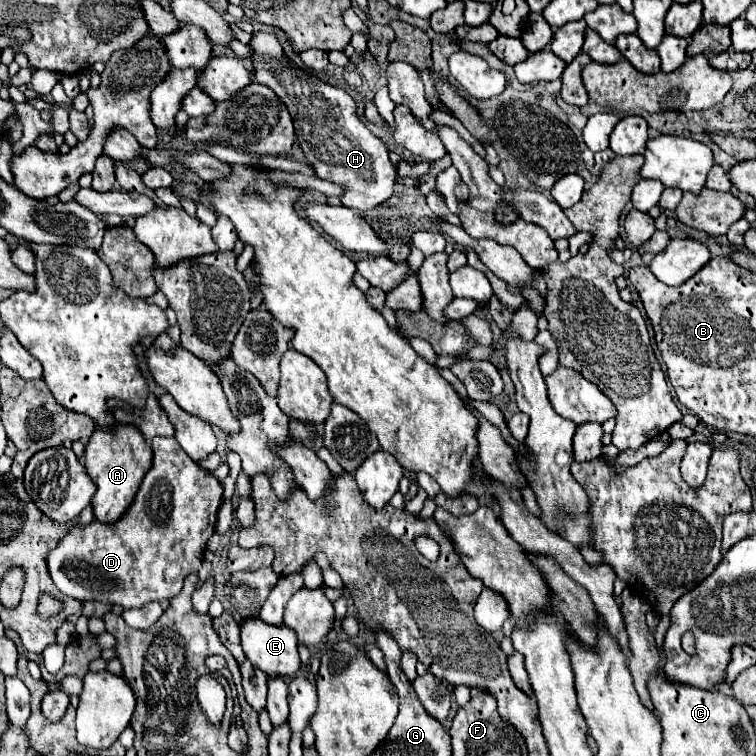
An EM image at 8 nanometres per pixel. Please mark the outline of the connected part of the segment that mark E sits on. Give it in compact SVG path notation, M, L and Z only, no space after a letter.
M244 619L240 625L240 645L244 655L252 661L254 667L262 669L270 677L294 677L300 669L300 657L298 657L298 641L296 633L292 633L286 625L270 625L262 619Z

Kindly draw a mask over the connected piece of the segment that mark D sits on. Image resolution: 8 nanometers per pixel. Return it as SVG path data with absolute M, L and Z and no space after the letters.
M154 439L154 461L144 475L140 489L126 509L126 513L114 523L92 521L88 525L74 523L74 527L58 541L54 549L46 553L48 573L54 585L68 597L80 601L116 603L124 609L136 609L152 601L168 601L182 589L182 581L190 573L198 573L204 561L204 545L214 533L216 511L222 503L222 485L214 475L200 469L178 445L176 439Z

